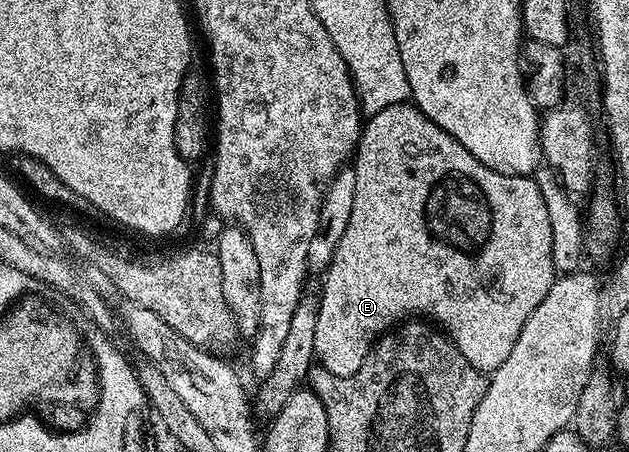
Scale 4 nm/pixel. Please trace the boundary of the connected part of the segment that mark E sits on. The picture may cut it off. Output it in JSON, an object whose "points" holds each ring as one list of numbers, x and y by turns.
{"points":[[409,101,387,105,387,109,379,109,379,113,370,115,364,120,361,129,361,140,357,143,355,158,352,160,351,166,355,173,355,201,351,208,351,217,347,221,347,229,343,232,343,238,339,240,339,249,335,249,335,257,331,261,331,265,325,270,323,276,325,284,321,287,321,293,319,292,320,303,318,305,318,321,316,322,314,337,316,362,323,369,327,369,327,373,335,373,335,377,351,377,351,373,355,373,355,369,359,369,359,365,363,365,363,361,369,355,369,351,373,348,374,343,386,331,390,330,394,325,400,324,406,317,424,317,426,320,436,324,444,334,449,336,449,340,459,349,459,353,463,353,463,357,467,357,467,361,471,361,471,365,475,365,475,369,486,373,497,371,499,365,503,365,503,361,507,361,507,356,510,355,511,349,515,349,515,341,519,337,523,325,527,325,527,317,531,317,531,313,535,313,535,309,539,309,539,301,543,301,543,297,547,297,547,293,551,289,555,278,555,268,552,259,551,222,547,215,547,201,544,200,545,191,542,184,540,182,537,184,536,178,527,175,504,175,487,165,483,165,483,161,479,161,470,151,463,149,463,145,459,145,459,141,455,141,455,137,451,137,451,133,439,129,439,125,435,125,435,121,431,121,416,105]]}

